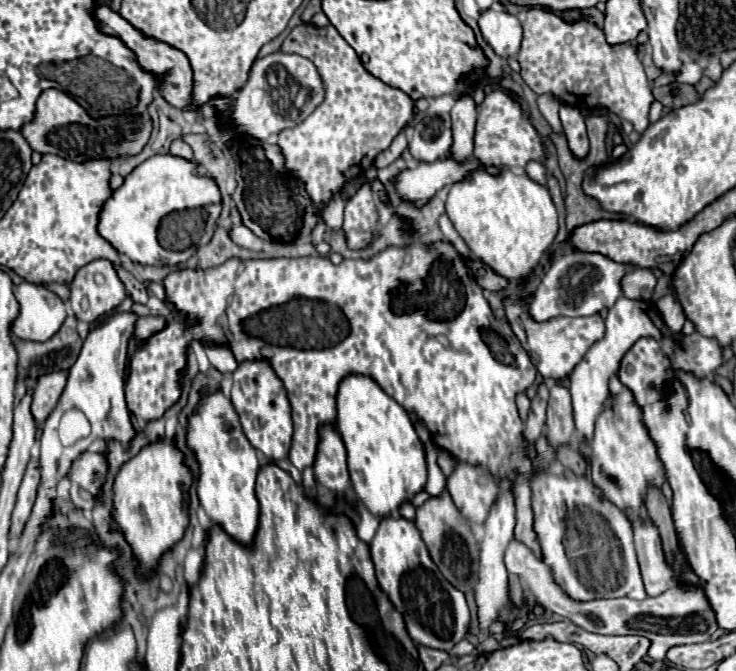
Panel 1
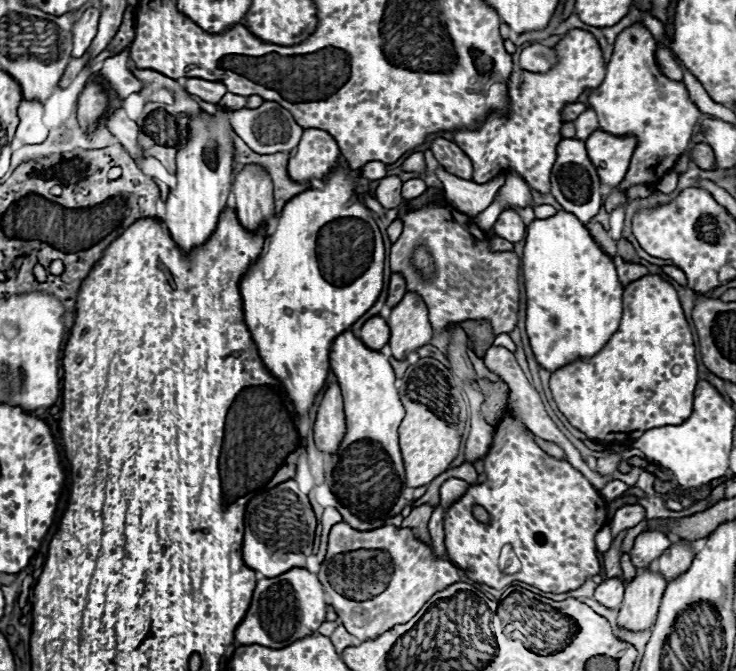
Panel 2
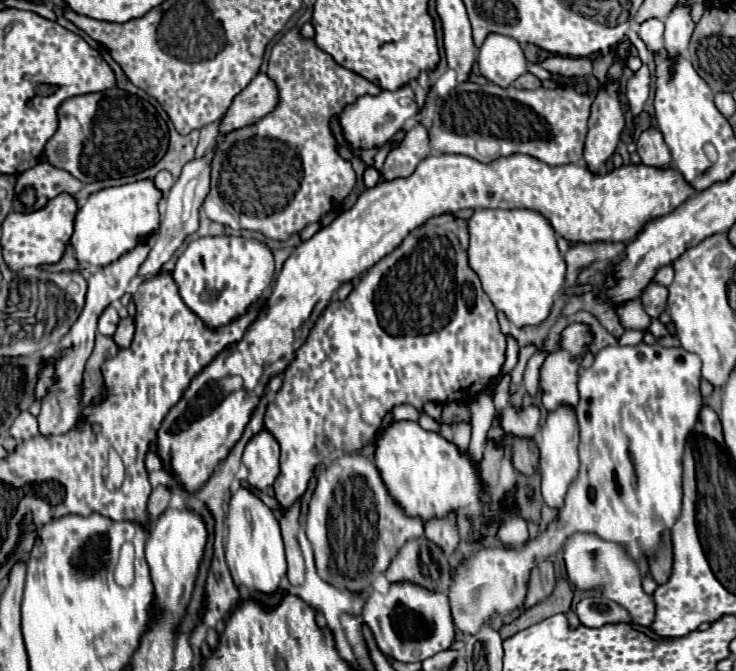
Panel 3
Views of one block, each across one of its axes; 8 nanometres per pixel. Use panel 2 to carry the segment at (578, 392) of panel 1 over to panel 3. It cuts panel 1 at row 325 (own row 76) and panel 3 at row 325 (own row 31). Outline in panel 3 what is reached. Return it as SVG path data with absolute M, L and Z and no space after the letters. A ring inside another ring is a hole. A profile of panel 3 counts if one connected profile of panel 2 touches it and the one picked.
M640 300L628 302L628 306L620 306L620 310L616 310L616 312L618 312L618 316L620 316L622 326L628 328L628 330L630 330L630 328L646 330L648 324L650 324L650 320L652 320L652 318L648 318L648 314L644 312Z

